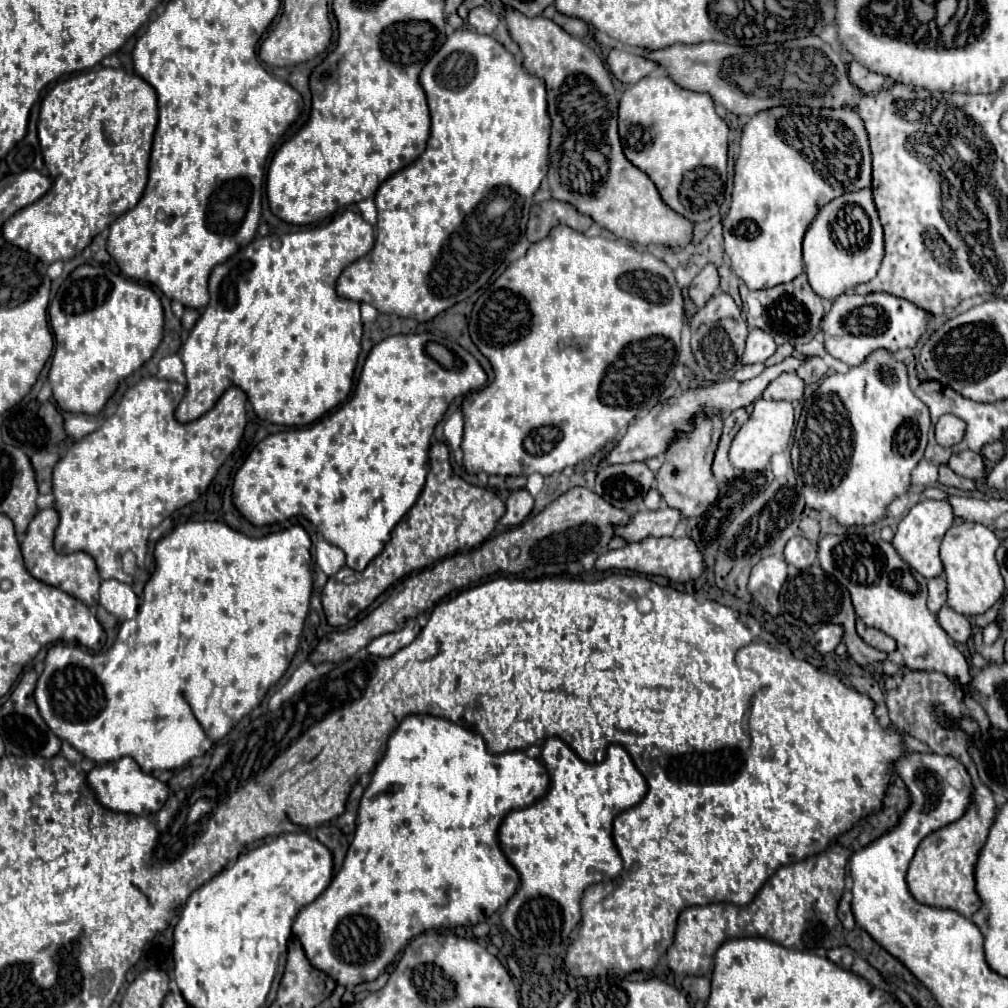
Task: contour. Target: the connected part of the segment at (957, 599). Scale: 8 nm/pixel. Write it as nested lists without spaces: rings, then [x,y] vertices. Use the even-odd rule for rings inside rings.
[[[962,522],[960,526],[952,526],[940,544],[940,560],[944,564],[944,576],[948,582],[948,606],[964,616],[982,614],[992,608],[1004,594],[1004,580],[994,558],[998,548],[996,534],[976,522]]]

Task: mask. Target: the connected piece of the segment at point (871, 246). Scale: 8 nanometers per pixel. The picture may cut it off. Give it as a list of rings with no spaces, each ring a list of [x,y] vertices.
[[[862,188],[846,192],[822,206],[806,230],[802,252],[804,270],[812,290],[830,302],[842,292],[852,290],[856,284],[872,280],[884,256],[884,234],[872,200],[872,190]]]

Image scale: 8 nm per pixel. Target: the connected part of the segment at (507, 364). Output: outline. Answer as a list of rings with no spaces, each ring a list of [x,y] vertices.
[[[556,226],[550,230],[550,234],[532,244],[528,252],[512,262],[496,280],[490,284],[488,294],[484,298],[478,298],[474,304],[472,316],[470,316],[470,338],[476,344],[476,348],[490,360],[494,370],[494,382],[487,384],[480,390],[468,394],[462,402],[462,414],[464,414],[464,438],[462,438],[462,452],[464,452],[464,468],[468,474],[500,474],[500,476],[530,476],[534,472],[542,476],[550,476],[554,472],[562,472],[566,466],[576,466],[578,462],[594,456],[598,450],[604,448],[606,442],[610,442],[620,428],[626,428],[628,422],[638,414],[640,406],[652,398],[654,394],[662,394],[666,388],[668,372],[678,362],[680,352],[680,332],[682,332],[682,312],[684,312],[684,300],[682,292],[674,280],[674,272],[656,256],[644,252],[636,252],[632,246],[610,240],[610,238],[586,238],[580,232],[574,232],[566,226]]]

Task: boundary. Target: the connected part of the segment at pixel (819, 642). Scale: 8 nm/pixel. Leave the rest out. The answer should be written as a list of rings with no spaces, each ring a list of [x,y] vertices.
[[[824,624],[816,634],[814,634],[814,640],[816,640],[816,650],[820,654],[828,654],[832,652],[840,640],[842,640],[842,626],[838,624]]]

